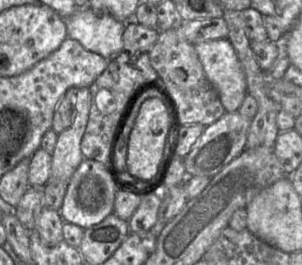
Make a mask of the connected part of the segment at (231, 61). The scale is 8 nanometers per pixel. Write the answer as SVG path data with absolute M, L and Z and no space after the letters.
M229 39L194 45L206 77L217 90L226 112L238 111L247 93L244 68Z

